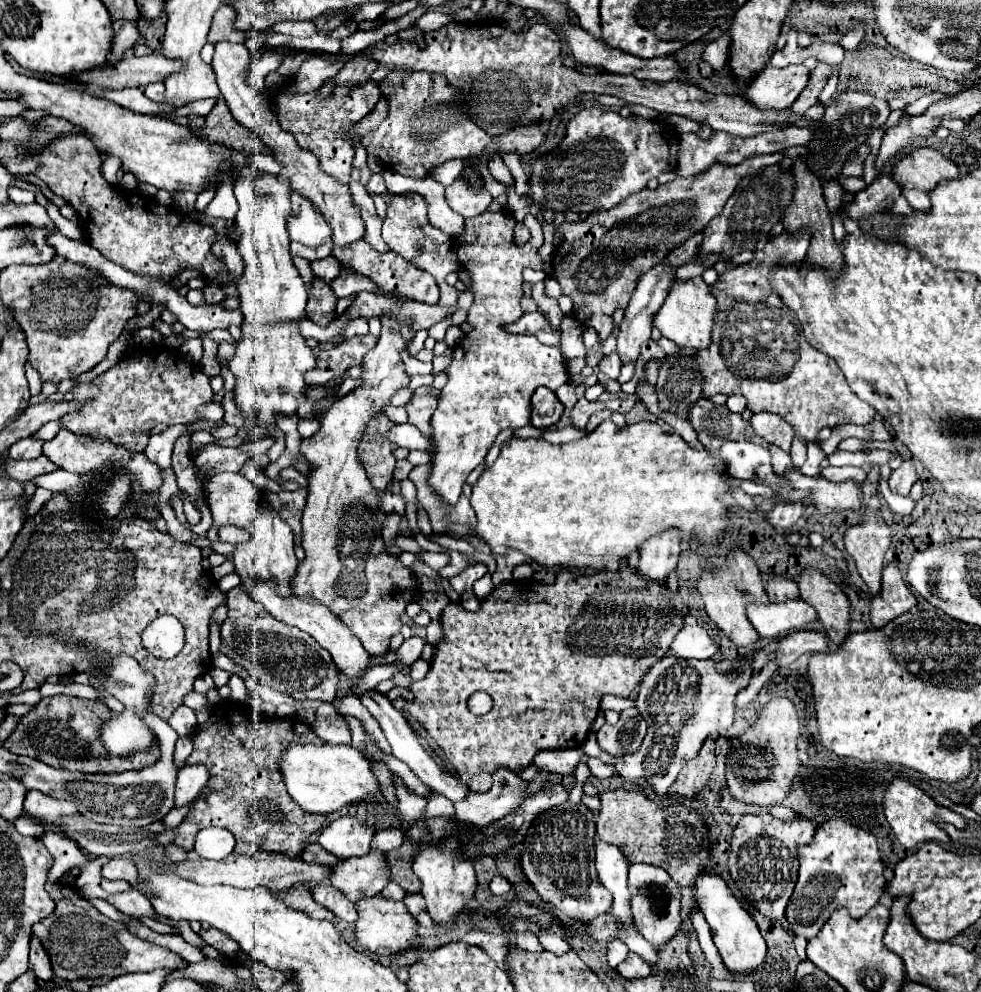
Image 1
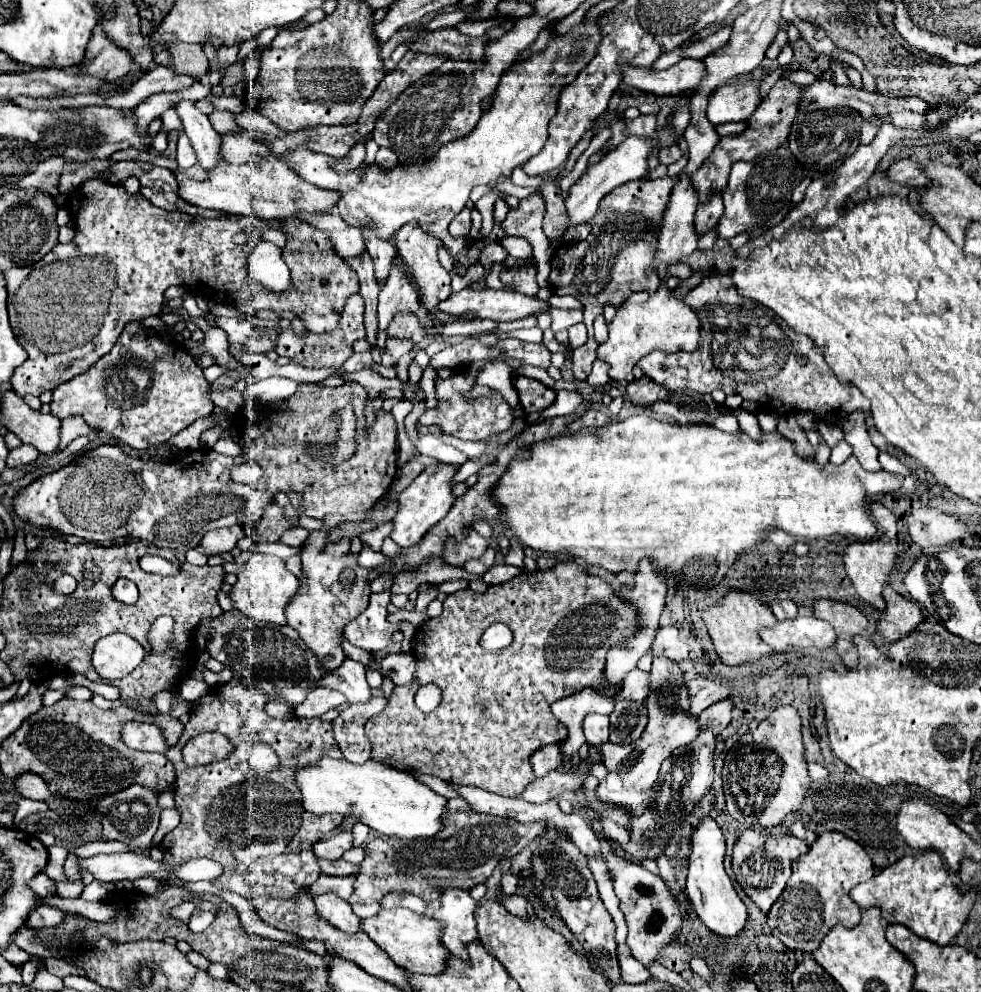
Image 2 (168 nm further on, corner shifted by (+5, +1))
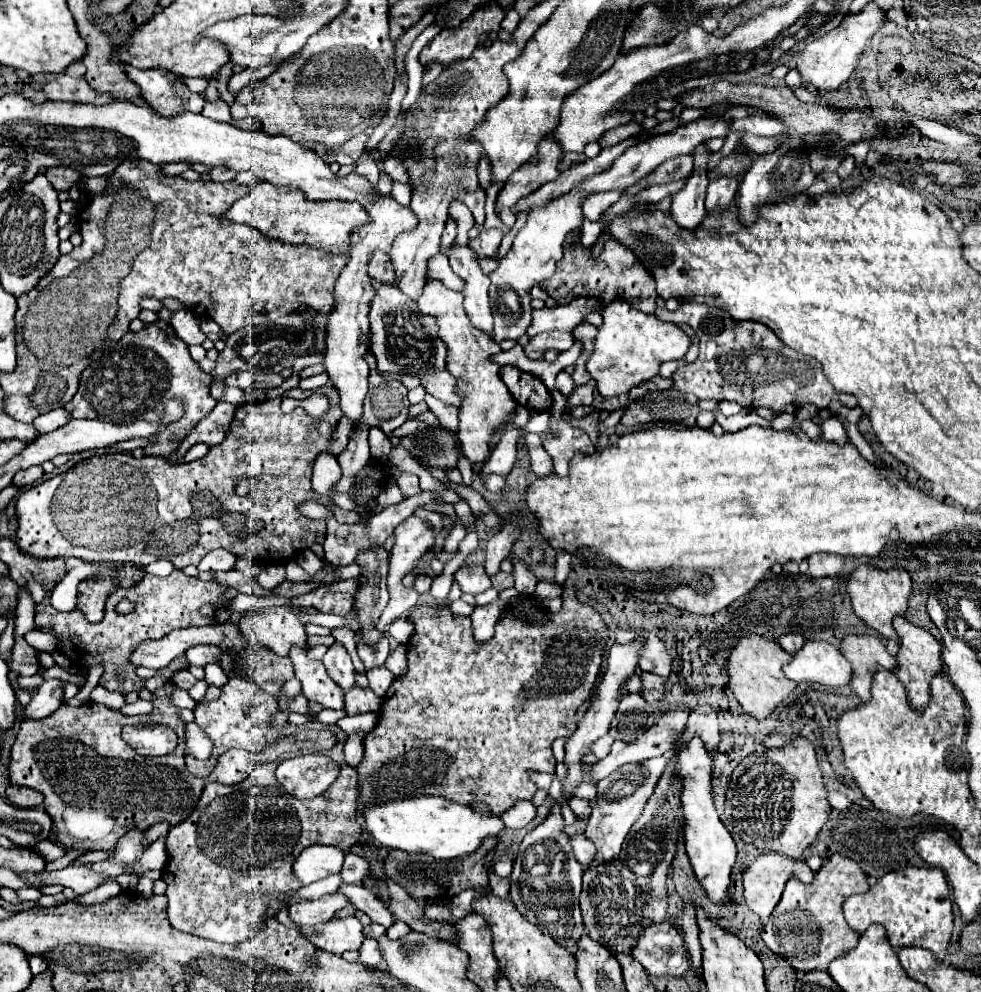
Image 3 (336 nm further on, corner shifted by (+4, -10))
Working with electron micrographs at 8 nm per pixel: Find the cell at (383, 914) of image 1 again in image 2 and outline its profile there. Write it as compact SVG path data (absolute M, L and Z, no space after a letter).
M393 908L393 910L383 910L375 918L367 918L361 922L363 932L369 934L369 938L389 954L389 958L405 968L407 972L413 974L439 974L447 968L447 948L441 942L443 934L443 924L439 920L423 914L415 914L407 908Z

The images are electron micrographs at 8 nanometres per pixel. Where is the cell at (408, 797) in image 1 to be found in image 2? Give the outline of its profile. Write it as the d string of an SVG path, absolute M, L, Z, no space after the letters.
M325 756L319 764L297 770L295 782L303 794L303 806L319 816L331 812L353 816L379 834L405 840L429 838L443 830L447 798L435 794L415 776L381 762L367 760L365 764L353 764L349 760L333 760Z

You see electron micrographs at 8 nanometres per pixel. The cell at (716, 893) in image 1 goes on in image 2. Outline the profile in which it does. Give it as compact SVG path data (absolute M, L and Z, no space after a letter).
M703 818L691 834L687 894L697 916L711 932L717 932L719 936L737 936L745 926L747 910L739 894L735 892L729 874L725 872L723 860L725 860L725 836L713 818Z

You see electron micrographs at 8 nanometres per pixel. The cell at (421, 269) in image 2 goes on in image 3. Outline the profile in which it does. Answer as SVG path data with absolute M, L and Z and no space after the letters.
M428 279L424 285L424 291L418 299L418 309L424 315L430 315L436 319L438 325L438 337L440 341L446 345L448 355L446 355L446 369L456 375L458 383L456 389L460 389L464 393L464 401L460 407L460 443L464 449L464 455L470 459L470 463L476 461L486 461L488 459L488 443L490 437L506 423L510 421L508 413L512 409L516 409L516 403L508 391L508 387L500 381L498 377L498 369L500 365L492 363L488 357L500 353L500 345L494 343L494 339L476 329L462 305L462 295L444 287L442 281L438 279Z

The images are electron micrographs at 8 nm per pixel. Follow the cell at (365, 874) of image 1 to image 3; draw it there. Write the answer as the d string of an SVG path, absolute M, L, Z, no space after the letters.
M330 893L320 899L306 899L288 907L288 915L298 925L316 925L328 921L336 911L348 905L348 899L342 893Z

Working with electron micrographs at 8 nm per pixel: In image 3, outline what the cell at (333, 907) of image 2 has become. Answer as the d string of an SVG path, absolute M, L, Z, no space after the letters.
M280 911L277 915L280 923L287 927L296 927L298 931L310 941L314 943L318 949L328 951L328 953L336 953L342 955L344 951L358 951L362 941L364 941L364 933L362 933L362 925L358 923L356 917L332 917L324 923L318 925L308 925L308 927L300 927L294 924L286 912Z

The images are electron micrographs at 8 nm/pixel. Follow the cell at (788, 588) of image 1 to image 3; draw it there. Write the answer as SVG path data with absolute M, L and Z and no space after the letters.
M786 633L786 635L780 635L778 639L780 647L788 653L796 653L802 645L804 645L804 637L800 633Z

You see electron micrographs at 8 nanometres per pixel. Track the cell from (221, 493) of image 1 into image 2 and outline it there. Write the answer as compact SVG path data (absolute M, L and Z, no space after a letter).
M231 526L231 528L221 528L221 530L209 530L203 540L201 546L209 552L209 554L227 554L235 548L237 540L243 538L243 528L241 526Z

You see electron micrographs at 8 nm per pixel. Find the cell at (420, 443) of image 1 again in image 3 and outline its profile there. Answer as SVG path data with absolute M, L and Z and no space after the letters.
M488 473L488 475L484 477L482 485L484 485L488 491L498 493L498 491L502 491L502 489L504 489L504 477L502 477L502 475L498 475L498 473Z

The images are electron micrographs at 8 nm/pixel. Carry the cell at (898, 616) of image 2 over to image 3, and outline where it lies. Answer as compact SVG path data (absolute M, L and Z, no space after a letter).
M894 617L894 629L898 631L898 637L900 637L900 651L896 655L896 667L892 667L892 673L896 675L898 681L902 681L902 685L906 687L906 693L908 693L908 701L910 705L922 713L924 707L928 705L928 699L930 699L930 679L940 671L942 667L942 661L940 661L940 653L942 653L942 647L940 643L936 641L936 637L932 633L928 633L926 629L920 629L918 625L912 625L908 623L904 617Z

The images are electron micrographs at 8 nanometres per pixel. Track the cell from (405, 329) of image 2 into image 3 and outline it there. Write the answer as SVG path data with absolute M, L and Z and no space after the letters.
M374 279L376 295L372 299L370 309L370 325L372 325L372 351L378 361L378 371L396 373L396 375L426 375L444 367L446 347L440 343L436 335L436 323L428 315L420 315L416 303L406 297L400 289Z

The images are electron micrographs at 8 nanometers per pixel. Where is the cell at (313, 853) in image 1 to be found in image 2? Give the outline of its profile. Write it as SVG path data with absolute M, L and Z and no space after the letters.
M343 858L341 860L319 860L321 872L327 876L357 876L359 864L349 864Z

